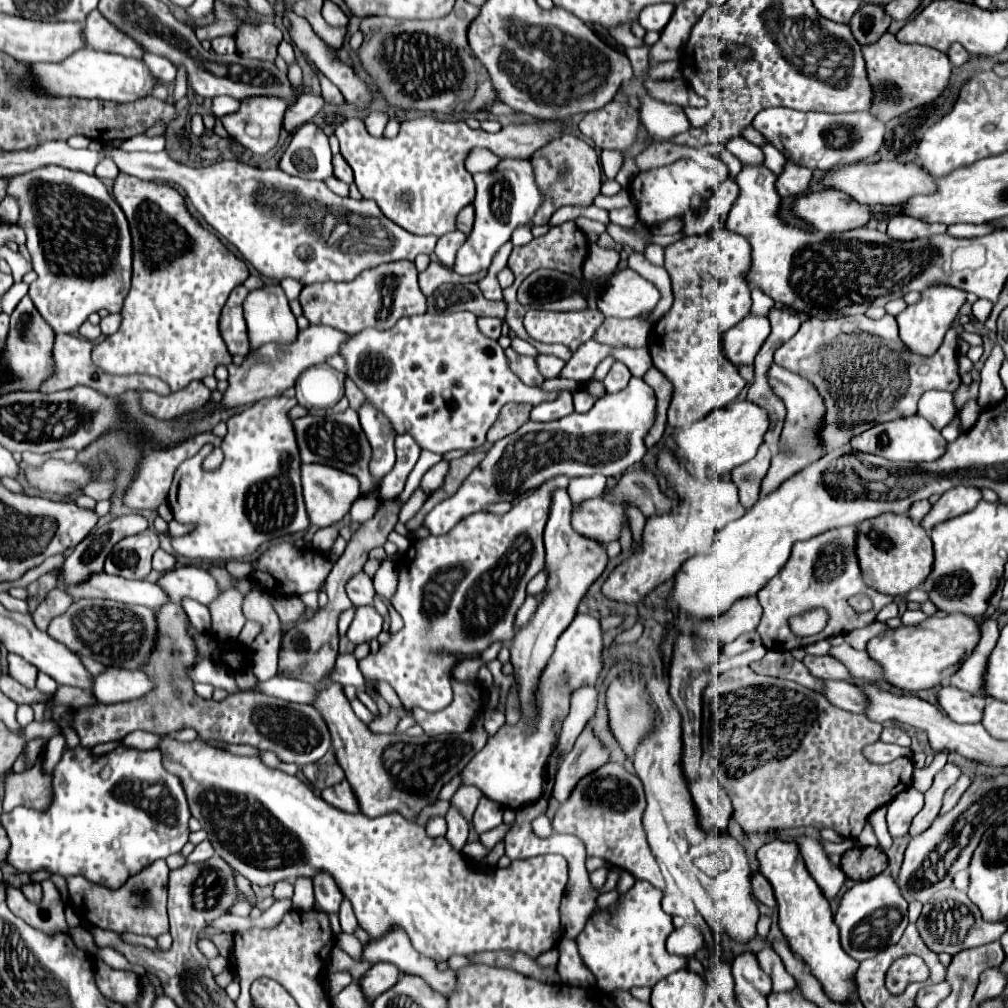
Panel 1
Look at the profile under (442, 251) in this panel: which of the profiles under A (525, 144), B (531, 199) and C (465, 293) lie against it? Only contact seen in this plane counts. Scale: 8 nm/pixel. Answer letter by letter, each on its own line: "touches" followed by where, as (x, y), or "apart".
A: touches (446, 233)
B: touches (457, 250)
C: apart

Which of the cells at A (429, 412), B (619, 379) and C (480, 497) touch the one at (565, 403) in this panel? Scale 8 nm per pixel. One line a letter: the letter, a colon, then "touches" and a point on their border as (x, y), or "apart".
A: touches (548, 401)
B: apart
C: touches (551, 420)

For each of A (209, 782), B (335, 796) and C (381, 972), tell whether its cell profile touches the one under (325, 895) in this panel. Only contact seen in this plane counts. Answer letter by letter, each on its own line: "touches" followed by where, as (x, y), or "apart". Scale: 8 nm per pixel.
A: touches (333, 879)
B: apart
C: apart

